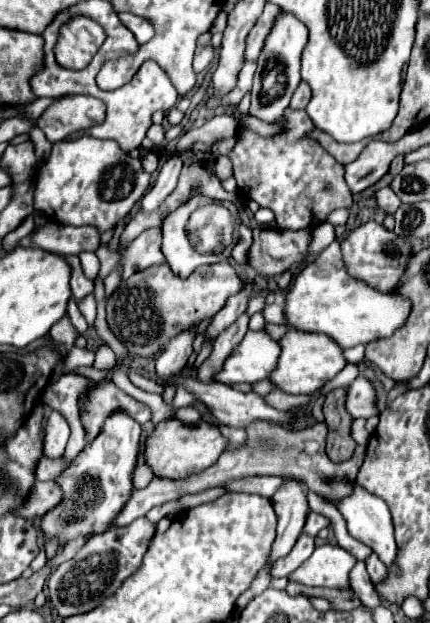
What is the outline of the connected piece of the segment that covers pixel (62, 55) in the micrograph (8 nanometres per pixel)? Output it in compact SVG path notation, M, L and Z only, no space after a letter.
M73 17L57 33L55 61L65 69L83 69L91 63L99 45L105 41L105 31L89 17Z

